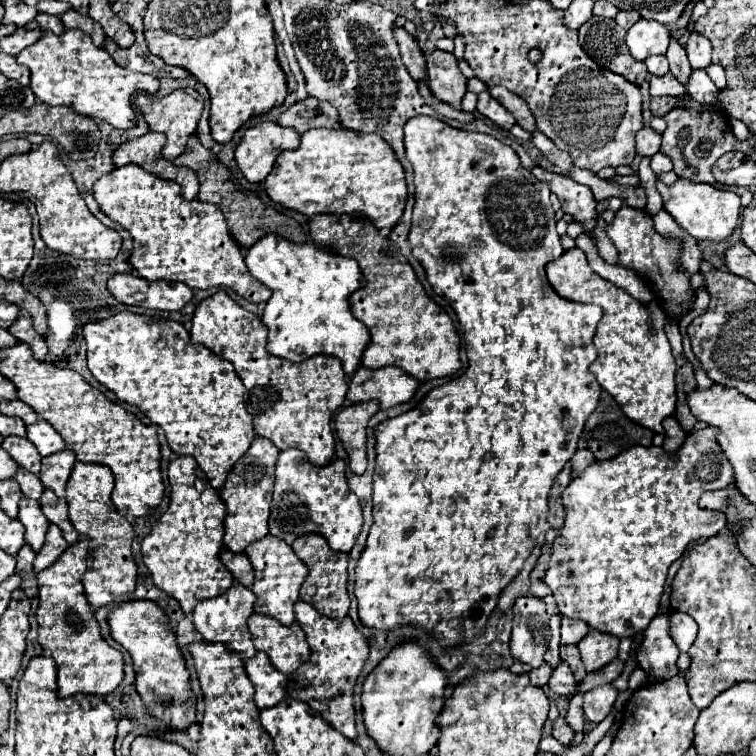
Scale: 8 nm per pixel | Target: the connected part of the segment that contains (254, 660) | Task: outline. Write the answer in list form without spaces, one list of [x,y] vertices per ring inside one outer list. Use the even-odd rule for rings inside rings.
[[[258,652],[250,660],[246,660],[246,674],[252,680],[256,694],[254,702],[260,710],[276,706],[284,696],[286,696],[286,676],[278,672],[272,664],[270,658],[264,652]]]

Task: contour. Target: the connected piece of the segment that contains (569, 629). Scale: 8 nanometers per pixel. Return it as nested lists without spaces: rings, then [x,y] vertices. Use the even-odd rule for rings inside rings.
[[[564,616],[560,622],[560,642],[562,644],[578,644],[582,640],[582,636],[586,636],[588,630],[590,628],[584,620]]]

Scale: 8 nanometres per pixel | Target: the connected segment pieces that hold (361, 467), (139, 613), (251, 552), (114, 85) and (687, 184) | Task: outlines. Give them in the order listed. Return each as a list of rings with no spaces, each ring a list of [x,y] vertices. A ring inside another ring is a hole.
[[[376,400],[368,402],[358,402],[342,408],[334,420],[336,434],[342,440],[348,458],[350,458],[350,470],[354,474],[364,474],[368,458],[366,458],[366,426],[372,414],[378,410]]]
[[[130,600],[108,614],[108,624],[112,638],[132,656],[136,690],[146,710],[166,728],[186,730],[196,720],[196,696],[190,688],[186,660],[174,640],[174,630],[166,620],[166,612],[162,612],[162,608],[150,600]]]
[[[270,534],[264,536],[262,540],[252,542],[246,548],[246,556],[250,558],[252,568],[254,568],[254,584],[252,584],[252,592],[256,594],[254,612],[266,614],[270,618],[276,618],[280,624],[290,626],[296,620],[294,604],[298,600],[300,586],[304,578],[308,576],[306,564],[294,554],[292,546],[288,546],[284,540],[278,540]]]
[[[64,30],[60,36],[46,32],[34,46],[22,50],[16,60],[30,68],[30,88],[40,102],[48,106],[70,106],[82,116],[102,118],[120,130],[130,130],[136,124],[132,94],[154,94],[160,86],[154,76],[118,66],[110,54],[104,48],[94,46],[90,36],[82,30]]]
[[[658,180],[656,188],[662,194],[664,208],[672,214],[676,224],[682,230],[686,230],[690,236],[694,236],[696,240],[722,242],[734,232],[734,228],[738,224],[738,214],[740,214],[740,196],[738,194],[714,188],[710,184],[690,182],[690,180],[676,180],[672,186],[666,186]]]

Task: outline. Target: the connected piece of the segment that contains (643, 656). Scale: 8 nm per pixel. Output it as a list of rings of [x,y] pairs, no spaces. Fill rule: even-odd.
[[[670,610],[654,616],[650,626],[644,630],[642,646],[638,648],[638,664],[648,674],[654,674],[656,678],[672,678],[676,674],[676,660],[678,660],[678,648],[674,640],[670,640],[668,626],[670,626]]]

